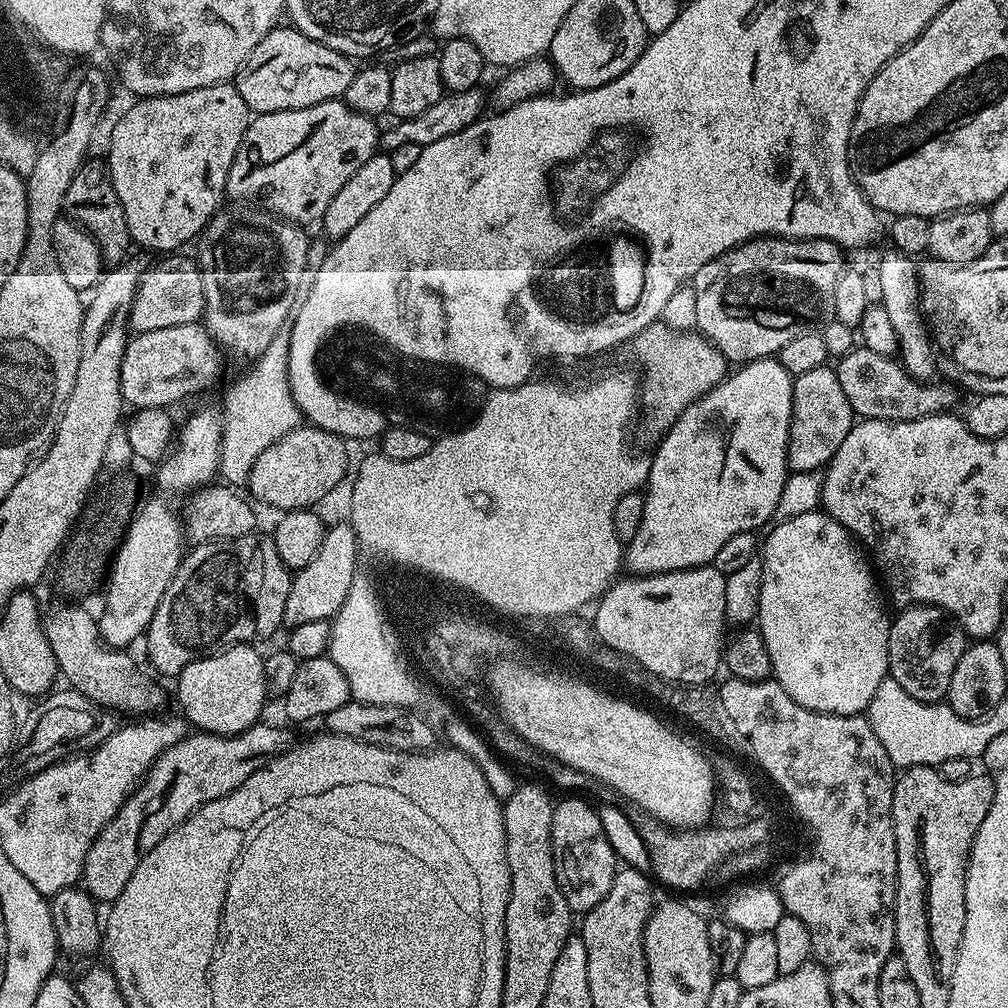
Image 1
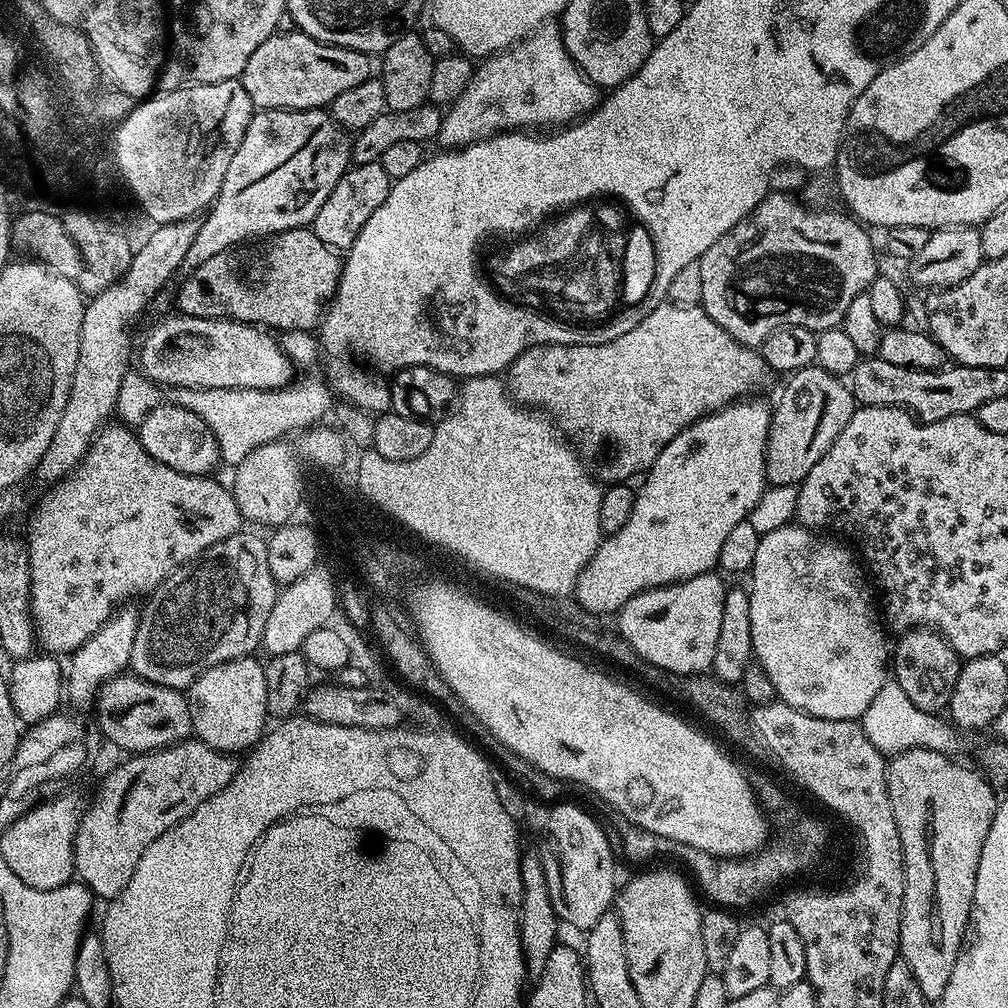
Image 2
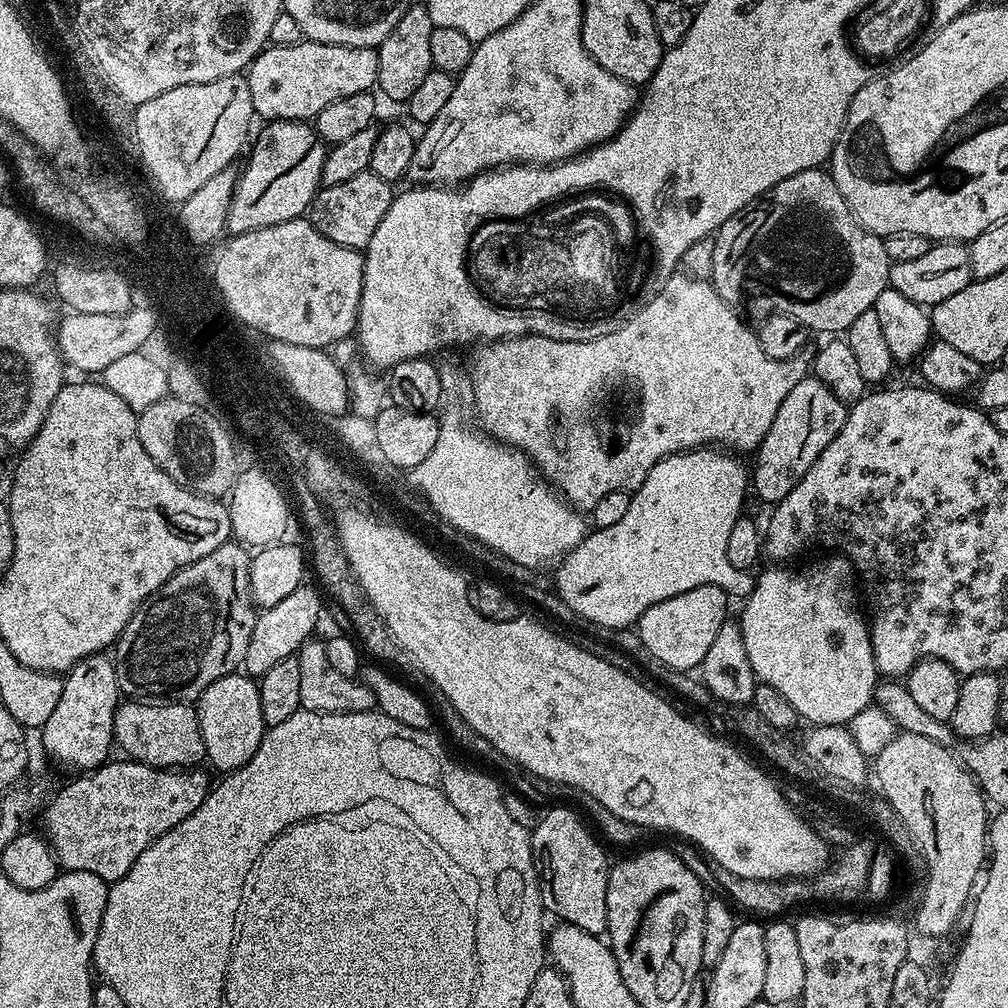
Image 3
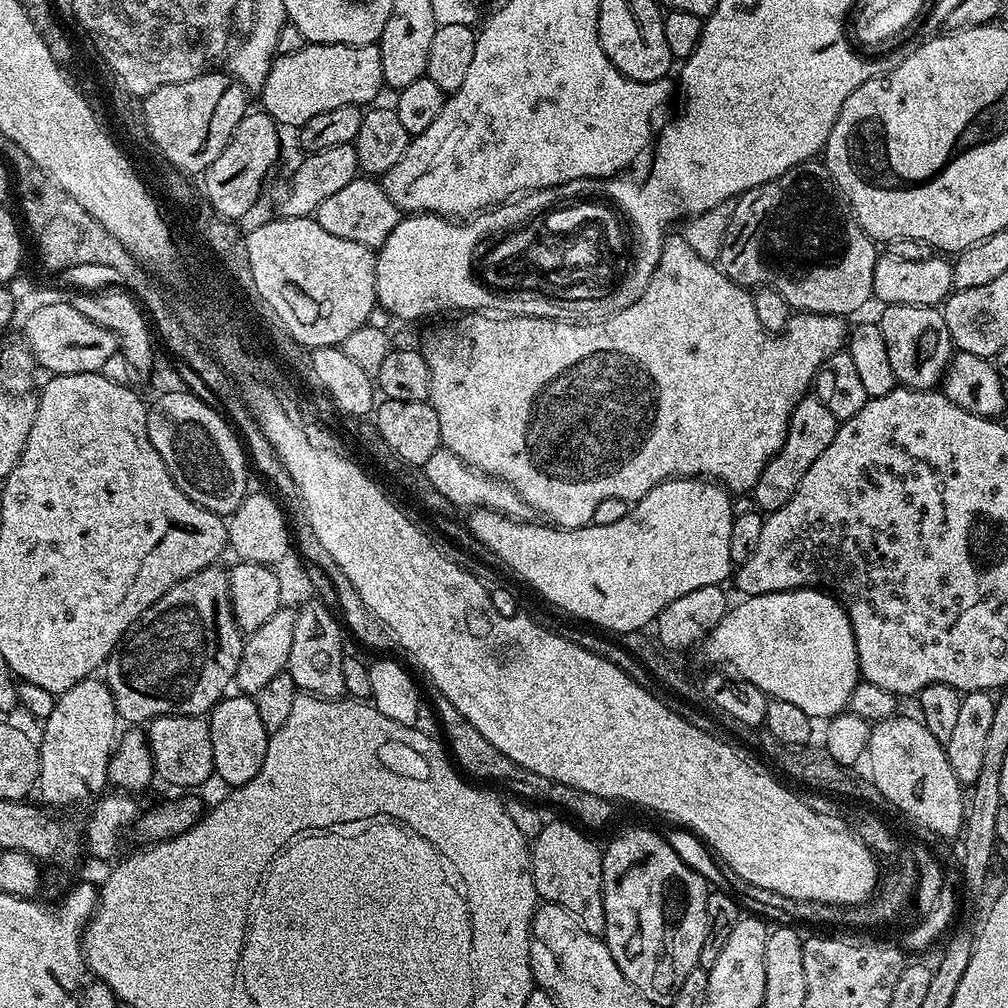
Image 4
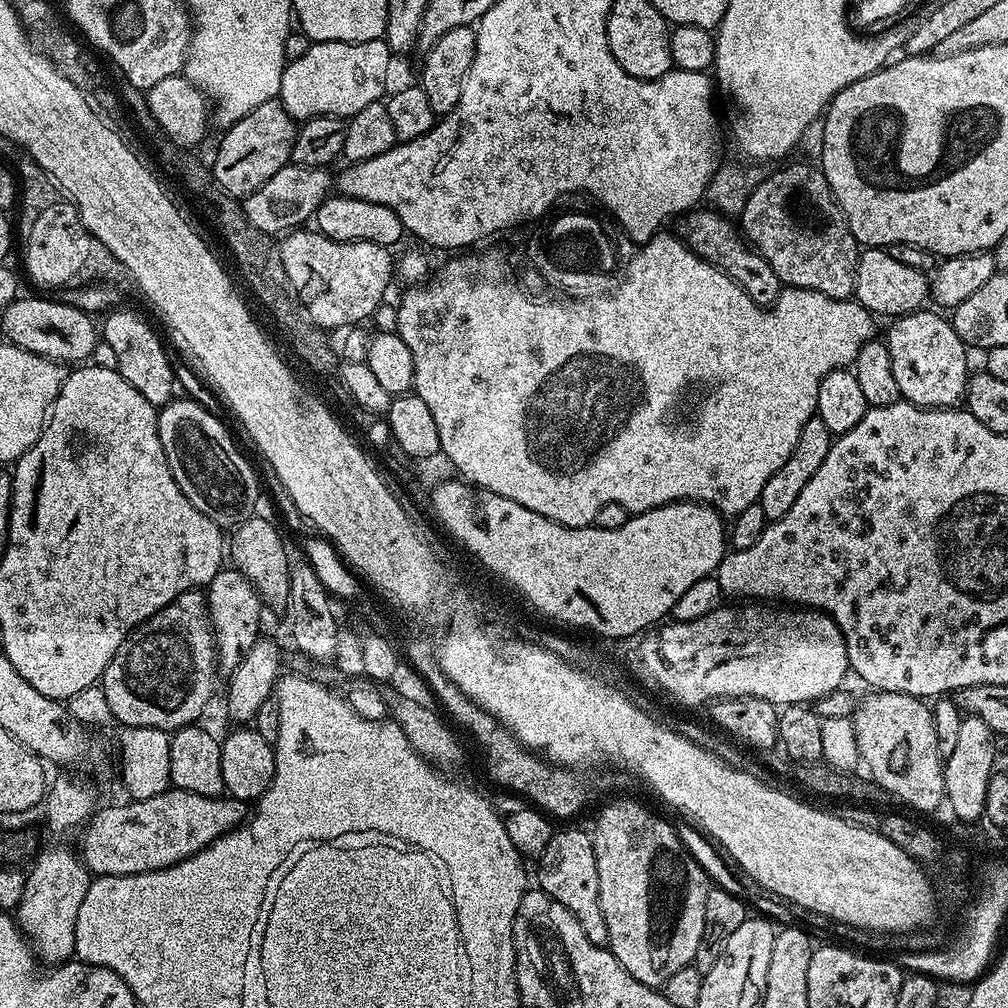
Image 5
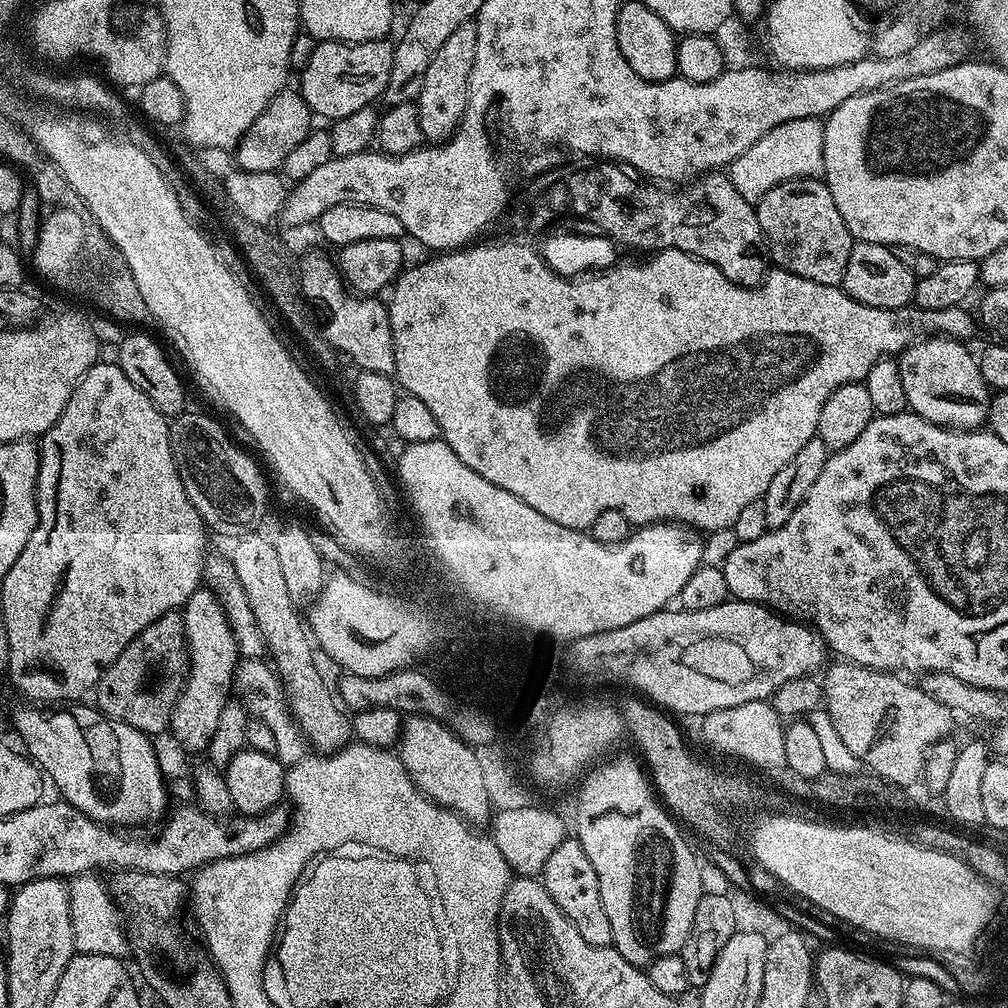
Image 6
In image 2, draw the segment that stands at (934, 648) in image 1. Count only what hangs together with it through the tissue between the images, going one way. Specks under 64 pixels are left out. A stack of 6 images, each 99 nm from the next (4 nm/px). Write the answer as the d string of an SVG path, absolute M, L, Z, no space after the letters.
M911 628L897 640L900 641L894 644L894 651L890 656L890 672L895 684L902 686L906 698L910 698L910 702L914 702L918 710L943 713L954 694L954 682L958 682L961 656L954 651L945 636L930 628Z

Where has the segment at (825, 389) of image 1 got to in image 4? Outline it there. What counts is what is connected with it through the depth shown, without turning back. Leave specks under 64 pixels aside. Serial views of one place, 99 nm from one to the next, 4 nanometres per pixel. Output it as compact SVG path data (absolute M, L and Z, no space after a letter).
M815 394L803 396L792 412L792 421L788 423L788 433L778 454L774 454L770 462L766 462L750 493L751 499L756 499L755 507L761 513L777 512L782 506L786 506L786 502L790 502L790 498L794 498L794 490L798 490L798 482L802 482L806 470L810 470L810 466L814 466L814 461L818 459L818 454L822 454L822 450L826 450L826 446L834 442L837 427L834 414L826 410L826 406Z

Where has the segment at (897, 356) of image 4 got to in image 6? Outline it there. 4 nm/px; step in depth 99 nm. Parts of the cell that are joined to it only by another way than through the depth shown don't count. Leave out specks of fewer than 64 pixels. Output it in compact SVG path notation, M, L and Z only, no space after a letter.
M933 335L923 337L899 355L899 369L902 375L902 386L905 387L908 407L922 419L934 425L953 430L980 430L987 425L988 408L992 405L992 396L988 383L980 369L980 361L968 353L967 343Z

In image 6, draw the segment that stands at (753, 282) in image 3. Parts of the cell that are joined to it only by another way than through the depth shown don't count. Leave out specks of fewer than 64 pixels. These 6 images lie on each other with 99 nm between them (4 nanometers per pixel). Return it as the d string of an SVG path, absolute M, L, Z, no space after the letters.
M823 179L782 182L774 186L774 190L766 190L766 194L755 201L754 207L758 226L762 226L764 241L768 243L768 254L775 267L784 268L802 278L810 278L810 282L839 285L843 281L854 238L849 234L846 222L842 222L842 214L838 214L838 206L834 206L834 198Z

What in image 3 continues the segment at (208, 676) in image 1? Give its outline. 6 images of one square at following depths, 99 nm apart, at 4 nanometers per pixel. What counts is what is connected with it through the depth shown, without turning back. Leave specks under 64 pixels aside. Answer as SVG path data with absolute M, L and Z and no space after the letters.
M247 674L223 676L206 686L199 700L195 701L194 707L202 730L207 763L221 768L221 773L224 774L246 766L258 750L266 731L259 683Z

